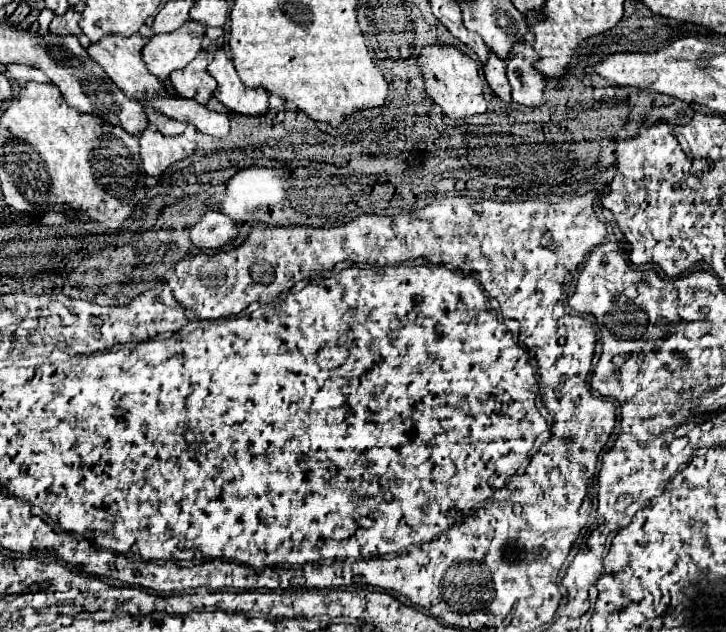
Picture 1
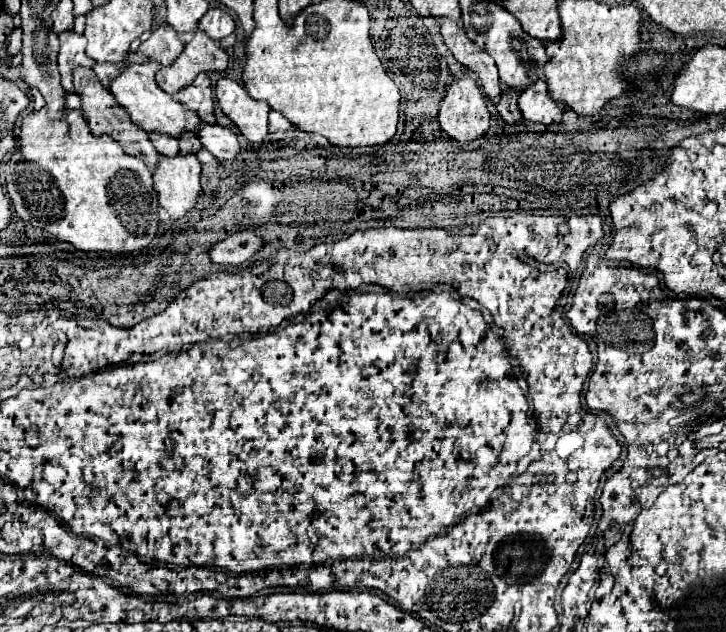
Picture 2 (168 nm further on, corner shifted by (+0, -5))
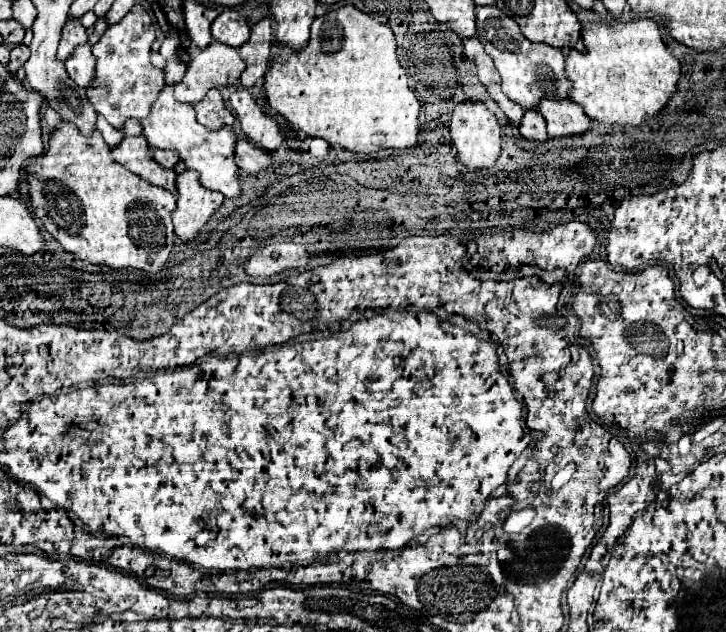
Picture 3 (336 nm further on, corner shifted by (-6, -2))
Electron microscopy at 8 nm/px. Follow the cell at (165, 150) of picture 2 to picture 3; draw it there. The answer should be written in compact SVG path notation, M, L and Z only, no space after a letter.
M153 149L153 159L163 167L173 169L179 161L179 155L175 155L175 151L171 151L171 149Z

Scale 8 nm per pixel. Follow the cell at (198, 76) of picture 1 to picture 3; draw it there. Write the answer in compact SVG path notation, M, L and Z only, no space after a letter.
M217 89L207 91L203 101L193 105L193 107L195 107L195 113L197 113L197 121L201 125L205 125L205 127L219 129L223 125L233 125L233 121L235 121L235 117L225 107L225 103L223 103L223 99L221 99Z

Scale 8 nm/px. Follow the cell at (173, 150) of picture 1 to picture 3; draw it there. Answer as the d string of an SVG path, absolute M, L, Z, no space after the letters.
M183 171L177 175L177 207L173 211L173 225L175 233L181 241L193 241L205 221L217 211L223 203L223 195L215 191L207 191L199 183L197 171Z

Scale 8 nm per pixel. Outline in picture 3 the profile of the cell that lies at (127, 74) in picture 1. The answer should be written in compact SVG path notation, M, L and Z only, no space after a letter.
M165 85L159 93L159 99L153 103L151 113L147 119L141 121L143 133L147 137L147 143L157 149L175 149L185 161L187 169L199 171L199 181L203 187L221 191L225 197L239 197L241 189L237 183L237 165L233 161L235 151L235 133L231 127L221 127L219 131L211 131L209 127L203 127L195 119L195 111L189 103L179 103L173 97L173 87Z

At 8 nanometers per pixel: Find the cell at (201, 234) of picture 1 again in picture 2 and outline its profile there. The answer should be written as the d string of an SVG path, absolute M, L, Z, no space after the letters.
M239 230L239 232L229 234L223 242L215 244L211 248L209 256L215 264L237 268L237 266L249 262L251 256L255 252L259 252L261 248L263 248L263 240L259 236L255 236L255 232Z

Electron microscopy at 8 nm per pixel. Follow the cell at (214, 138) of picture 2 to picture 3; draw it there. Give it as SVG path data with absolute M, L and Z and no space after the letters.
M237 139L235 163L239 169L243 169L247 173L257 173L261 169L267 169L271 165L271 159L265 151L259 151L259 147L255 147L251 141Z

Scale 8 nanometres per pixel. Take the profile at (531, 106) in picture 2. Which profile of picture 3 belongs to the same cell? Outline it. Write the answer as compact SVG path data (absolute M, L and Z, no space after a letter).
M543 99L543 103L539 103L539 113L547 121L549 137L575 135L589 129L589 117L569 99Z

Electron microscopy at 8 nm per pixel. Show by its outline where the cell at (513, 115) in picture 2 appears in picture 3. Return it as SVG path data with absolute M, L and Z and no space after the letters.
M525 111L523 123L519 123L519 133L521 133L525 139L545 141L545 139L547 139L545 119L543 119L537 111Z

